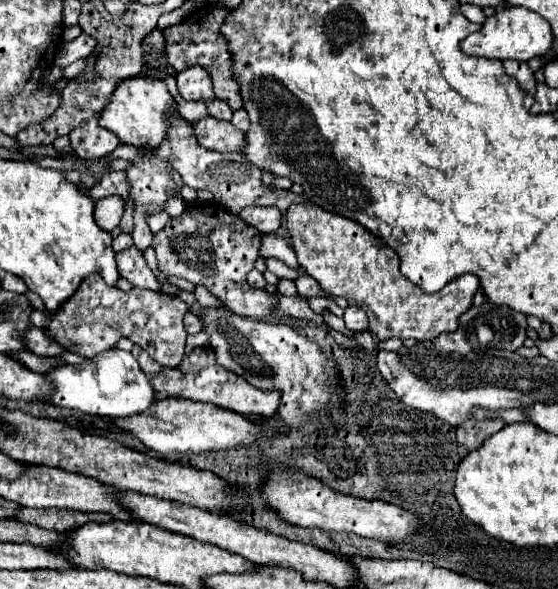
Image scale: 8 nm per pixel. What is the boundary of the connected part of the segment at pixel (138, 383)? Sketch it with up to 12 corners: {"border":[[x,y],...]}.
{"border":[[134,355],[46,373],[52,405],[132,417],[156,401]]}

